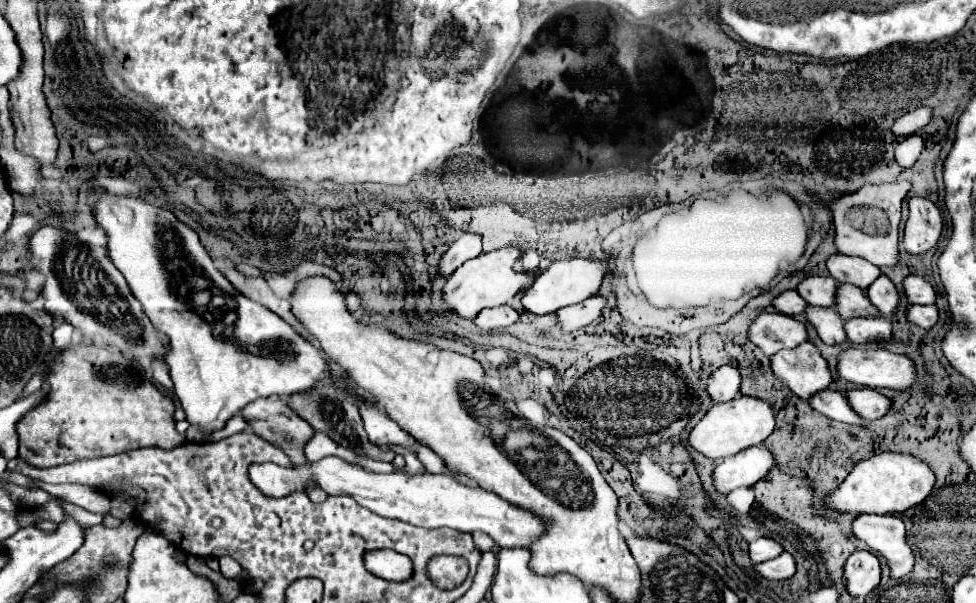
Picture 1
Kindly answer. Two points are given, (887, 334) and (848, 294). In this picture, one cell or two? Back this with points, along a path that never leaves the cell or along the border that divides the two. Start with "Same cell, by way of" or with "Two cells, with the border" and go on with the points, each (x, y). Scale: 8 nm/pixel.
Two cells, with the border (846, 321), (848, 319), (858, 317), (882, 317)

